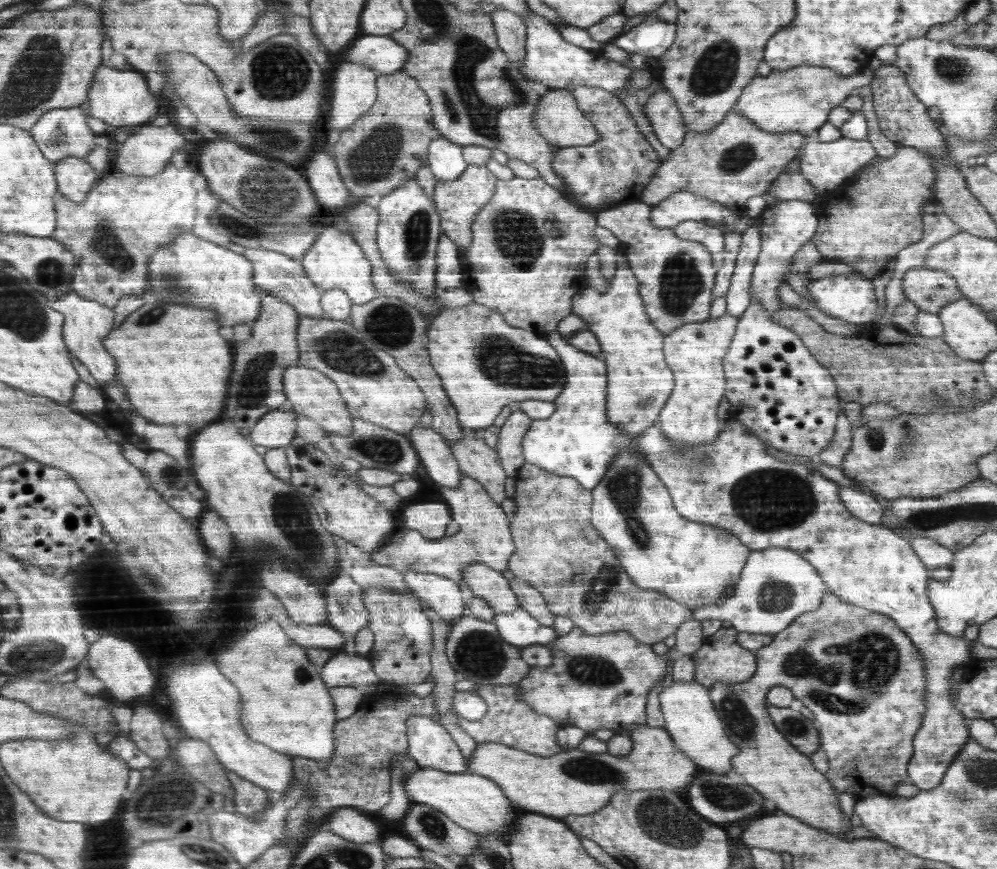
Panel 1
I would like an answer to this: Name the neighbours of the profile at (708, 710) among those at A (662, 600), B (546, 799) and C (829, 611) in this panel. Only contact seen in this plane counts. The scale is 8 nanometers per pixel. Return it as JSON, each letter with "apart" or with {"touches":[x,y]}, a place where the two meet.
{"A":"apart","B":{"touches":[673,740]},"C":{"touches":[724,727]}}

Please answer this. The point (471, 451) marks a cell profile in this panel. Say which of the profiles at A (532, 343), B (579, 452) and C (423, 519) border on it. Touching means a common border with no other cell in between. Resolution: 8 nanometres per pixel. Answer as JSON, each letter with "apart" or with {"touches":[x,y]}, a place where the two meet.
{"A":{"touches":[469,429]},"B":"apart","C":"apart"}

